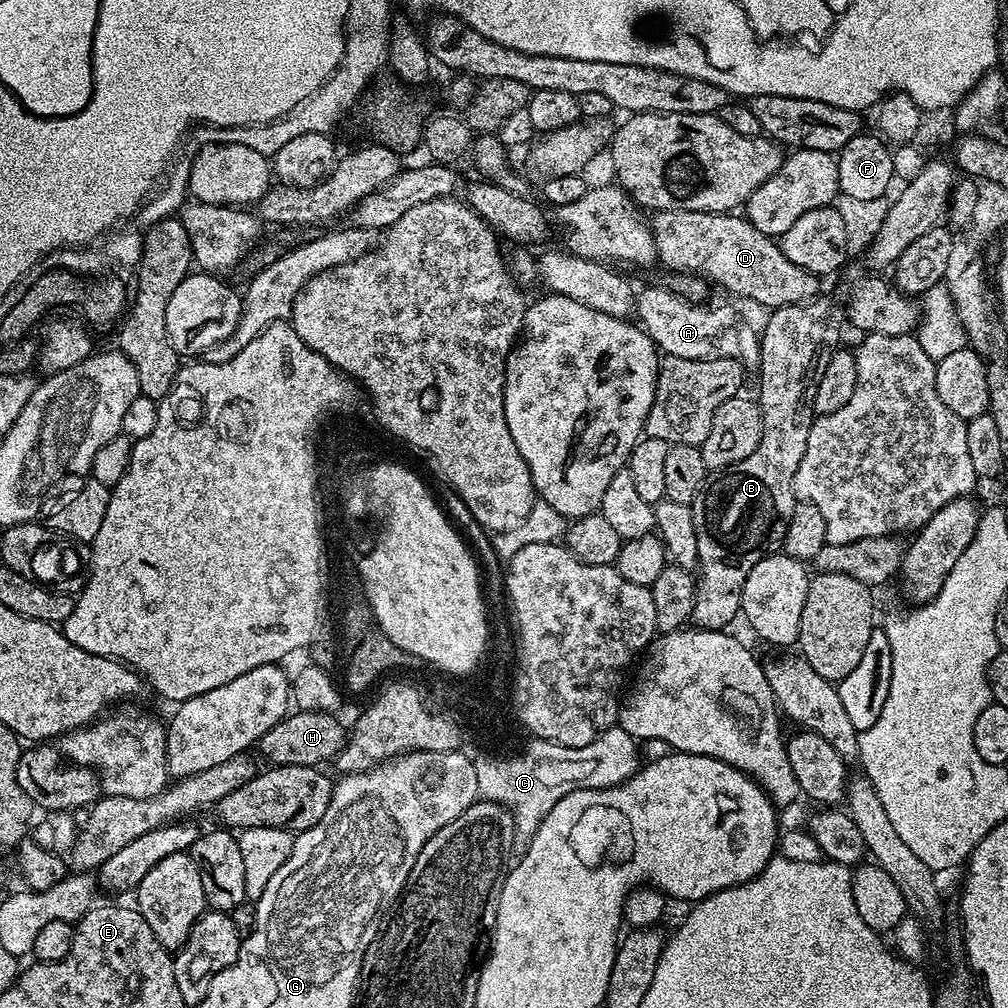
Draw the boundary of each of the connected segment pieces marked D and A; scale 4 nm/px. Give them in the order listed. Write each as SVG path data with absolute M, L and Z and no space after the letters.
M666 210L651 217L659 263L677 272L703 276L736 296L745 296L765 310L803 304L821 291L821 281L802 266L794 266L773 237L762 234L740 214Z
M667 286L644 288L635 293L634 314L641 328L647 332L665 355L678 358L730 358L746 366L760 361L760 338L757 329L752 329L732 308L707 308L704 302L683 300Z

